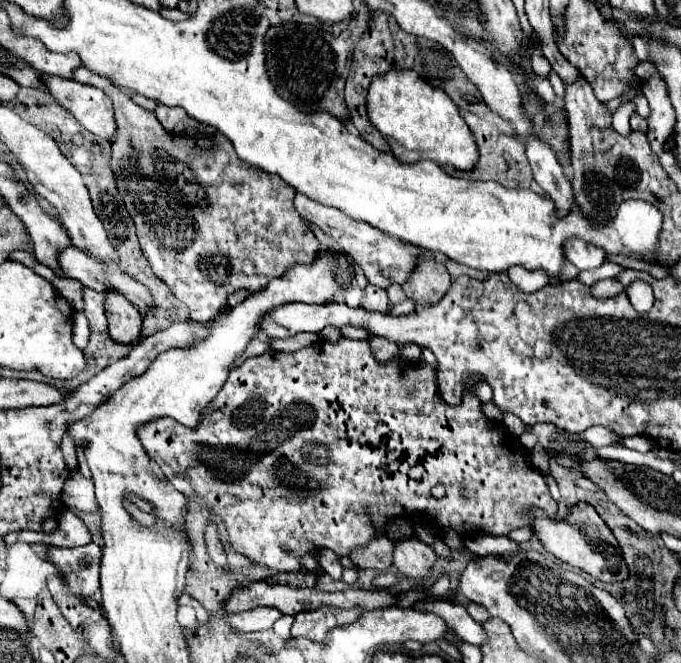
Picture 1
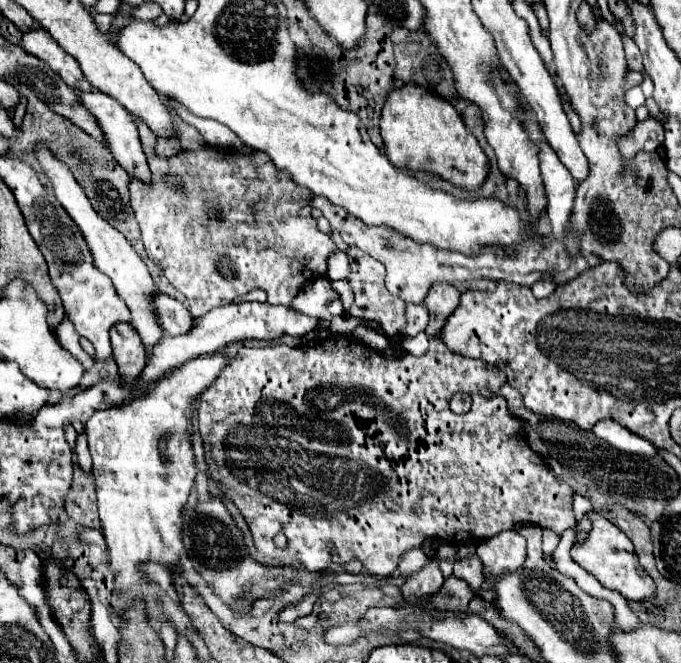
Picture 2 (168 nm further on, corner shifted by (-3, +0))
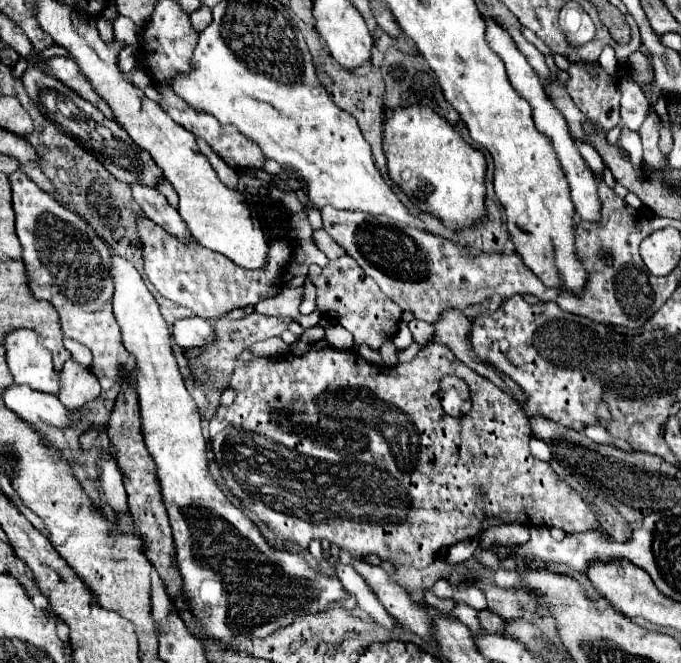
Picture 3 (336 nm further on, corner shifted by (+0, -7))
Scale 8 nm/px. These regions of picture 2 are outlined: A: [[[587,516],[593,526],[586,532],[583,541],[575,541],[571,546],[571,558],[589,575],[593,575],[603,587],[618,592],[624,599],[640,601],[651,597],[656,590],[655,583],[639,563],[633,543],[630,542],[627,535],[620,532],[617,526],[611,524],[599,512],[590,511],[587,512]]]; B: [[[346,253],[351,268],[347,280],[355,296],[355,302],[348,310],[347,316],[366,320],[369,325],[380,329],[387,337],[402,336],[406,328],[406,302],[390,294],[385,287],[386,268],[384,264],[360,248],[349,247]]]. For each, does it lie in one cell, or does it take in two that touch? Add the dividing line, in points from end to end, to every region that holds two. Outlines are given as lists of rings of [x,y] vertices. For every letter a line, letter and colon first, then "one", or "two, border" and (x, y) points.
A: one
B: one

